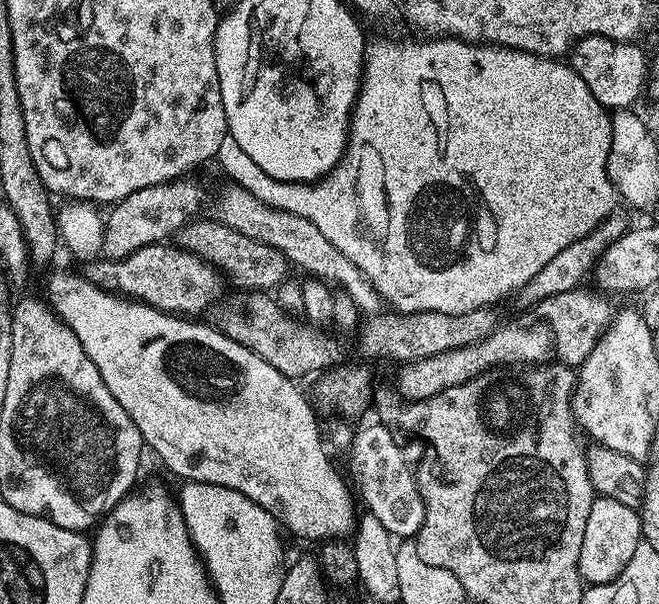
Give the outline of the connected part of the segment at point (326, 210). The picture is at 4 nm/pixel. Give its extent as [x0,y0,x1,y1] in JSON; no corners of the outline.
[216,136,336,243]

